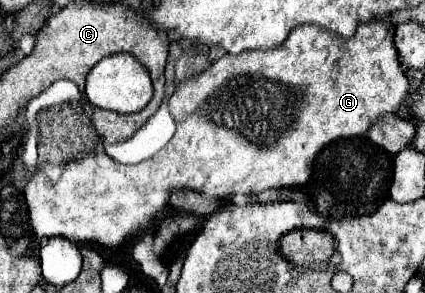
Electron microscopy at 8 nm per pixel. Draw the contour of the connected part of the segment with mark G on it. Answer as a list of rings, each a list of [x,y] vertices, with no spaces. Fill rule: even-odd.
[[[370,21],[370,23],[360,23],[354,37],[350,39],[342,39],[336,37],[336,33],[330,33],[326,29],[320,29],[318,25],[298,25],[296,29],[292,29],[292,33],[288,35],[286,43],[282,43],[276,49],[266,49],[266,51],[242,51],[240,55],[224,55],[222,59],[218,59],[216,63],[212,63],[210,69],[184,79],[176,91],[172,93],[172,97],[168,99],[168,107],[170,113],[178,125],[174,137],[170,139],[170,143],[156,153],[154,157],[138,163],[138,165],[122,165],[118,161],[114,161],[112,157],[108,157],[106,153],[94,153],[94,155],[86,155],[82,161],[70,161],[62,167],[62,175],[56,183],[50,183],[48,177],[44,175],[42,169],[38,169],[26,189],[24,189],[24,197],[26,197],[26,205],[28,205],[28,215],[30,215],[30,225],[34,229],[34,235],[38,239],[42,237],[66,237],[70,241],[98,241],[100,245],[108,245],[108,247],[116,247],[120,245],[128,235],[132,233],[140,233],[144,231],[150,221],[154,219],[154,215],[168,203],[168,197],[174,189],[192,189],[198,193],[204,193],[208,197],[216,197],[216,199],[228,199],[234,193],[262,193],[266,189],[280,189],[280,187],[298,187],[304,185],[310,175],[312,175],[312,167],[314,167],[314,159],[320,153],[320,149],[336,139],[346,139],[346,137],[356,137],[356,135],[364,135],[372,123],[376,123],[376,119],[380,115],[386,113],[394,113],[396,107],[404,101],[404,95],[408,93],[408,79],[400,67],[400,59],[394,47],[394,31],[386,27],[384,21]]]

